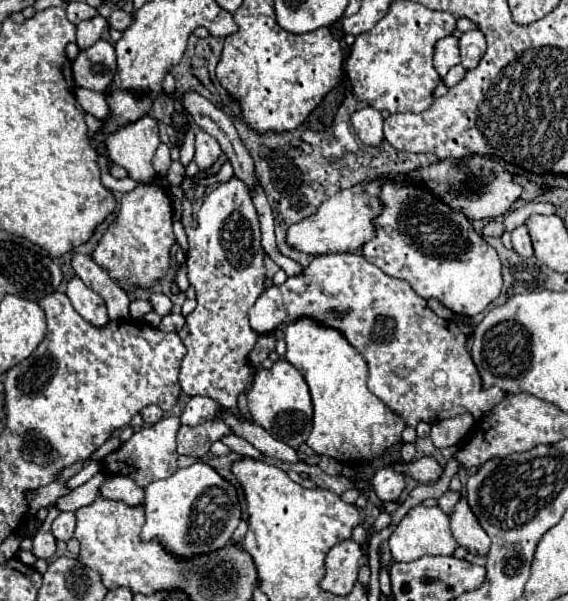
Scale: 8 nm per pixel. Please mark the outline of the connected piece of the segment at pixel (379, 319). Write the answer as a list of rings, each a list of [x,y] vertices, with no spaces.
[[[362,254],[316,256],[300,276],[288,278],[282,286],[266,288],[250,308],[248,316],[250,326],[258,334],[268,334],[280,324],[290,324],[300,316],[312,316],[326,326],[338,328],[346,336],[346,340],[366,358],[370,366],[370,392],[376,394],[392,412],[400,414],[410,426],[416,426],[420,420],[432,424],[466,412],[472,414],[474,420],[480,420],[484,416],[490,416],[492,408],[508,396],[508,392],[498,386],[482,386],[478,368],[466,348],[466,334],[452,320],[436,316],[426,306],[426,300],[420,298],[406,280],[384,274]]]

